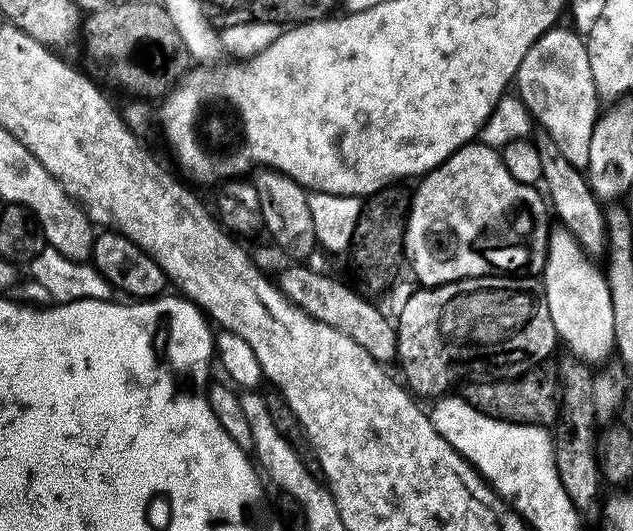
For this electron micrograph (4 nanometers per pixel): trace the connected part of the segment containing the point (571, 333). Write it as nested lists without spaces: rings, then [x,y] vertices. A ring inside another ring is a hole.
[[[556,226],[549,231],[548,253],[542,273],[544,301],[550,306],[550,318],[559,343],[563,347],[565,344],[571,355],[589,366],[603,365],[613,355],[616,344],[614,306],[610,302],[605,273],[599,267],[596,269],[596,264],[597,261],[581,248],[567,228]]]

